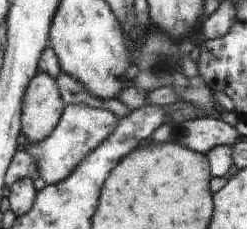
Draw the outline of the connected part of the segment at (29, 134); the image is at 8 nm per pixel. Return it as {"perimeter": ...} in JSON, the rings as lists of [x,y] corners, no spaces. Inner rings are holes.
{"perimeter":[[[38,71],[30,81],[22,109],[22,132],[27,143],[45,141],[58,126],[65,112],[56,80],[51,75]]]}

